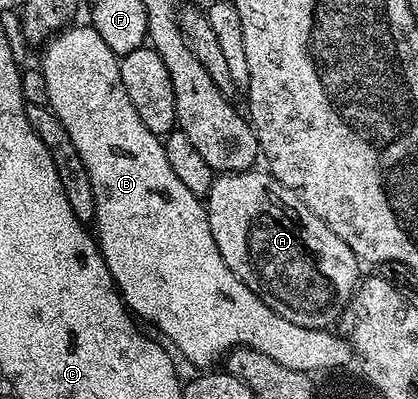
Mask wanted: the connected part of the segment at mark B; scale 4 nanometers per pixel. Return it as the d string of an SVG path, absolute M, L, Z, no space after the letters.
M92 26L75 27L64 27L58 34L50 37L49 43L42 49L44 52L41 67L45 74L45 83L49 89L49 107L61 122L61 126L65 126L65 130L69 130L69 138L73 138L73 146L77 146L77 154L81 154L81 162L85 162L85 170L89 170L89 182L93 182L93 198L95 199L93 232L97 237L101 254L105 258L105 266L109 270L109 274L115 279L116 289L122 296L124 304L140 321L148 320L160 332L160 334L158 333L160 337L168 336L175 343L176 349L174 348L174 351L176 353L179 351L189 363L196 364L199 370L218 365L215 363L218 360L220 363L232 348L261 350L261 354L273 358L273 362L281 362L281 366L289 366L289 370L301 370L308 374L327 372L330 368L345 367L351 360L351 344L349 341L342 340L341 337L333 334L334 331L297 326L297 322L289 322L289 318L281 318L281 314L269 310L269 306L265 306L265 302L261 302L261 298L257 298L257 294L253 294L253 290L249 290L249 286L245 286L245 282L241 282L241 278L237 278L237 274L233 274L229 270L225 258L221 258L221 250L217 250L213 230L209 230L209 218L204 201L200 197L194 196L177 179L177 174L173 174L173 170L169 166L169 158L165 158L163 140L154 136L149 130L149 126L145 126L145 122L141 122L137 110L133 110L133 102L129 102L129 94L125 94L125 82L121 82L120 57L105 44L104 39L97 34L97 30Z

